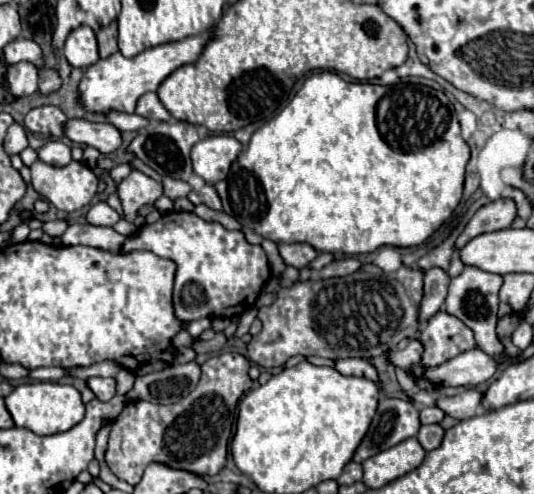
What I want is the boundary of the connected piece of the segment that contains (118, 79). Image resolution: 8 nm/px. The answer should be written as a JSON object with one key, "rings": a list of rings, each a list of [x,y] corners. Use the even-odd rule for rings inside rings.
{"rings":[[[203,33],[197,37],[187,37],[183,41],[165,43],[159,47],[145,49],[143,53],[139,53],[131,59],[123,57],[121,53],[113,53],[109,59],[99,59],[95,65],[87,67],[87,71],[83,73],[83,77],[79,81],[79,101],[81,101],[83,109],[87,109],[91,113],[101,113],[101,115],[107,115],[109,111],[133,113],[137,99],[143,93],[157,91],[161,81],[167,75],[171,75],[177,67],[181,67],[185,63],[195,63],[209,37],[211,37],[211,33]]]}

